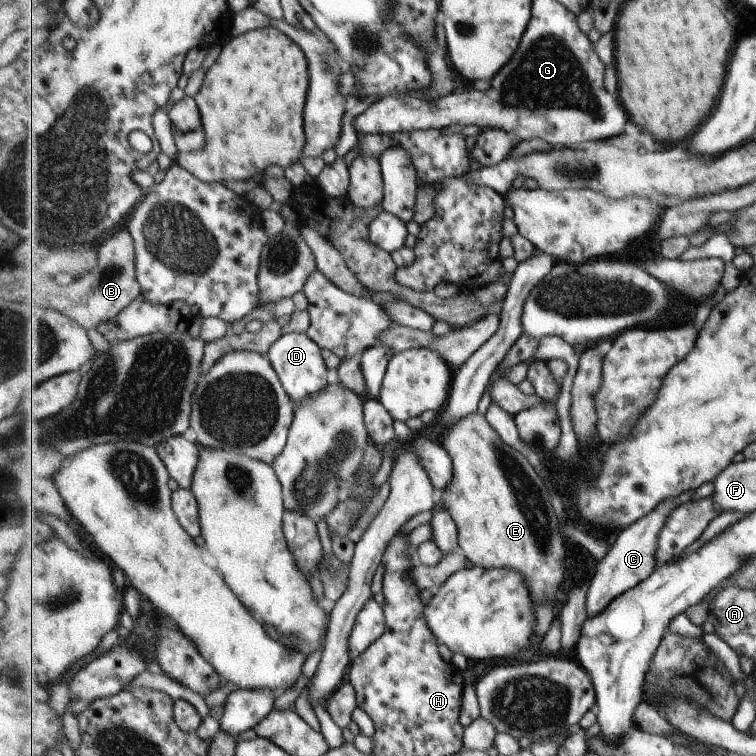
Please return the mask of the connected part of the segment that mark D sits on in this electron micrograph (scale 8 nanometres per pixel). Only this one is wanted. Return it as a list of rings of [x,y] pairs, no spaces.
[[[307,332],[283,334],[271,346],[267,355],[276,368],[285,390],[287,390],[296,405],[305,402],[305,400],[309,399],[309,396],[313,396],[313,394],[327,388],[329,367],[328,364],[325,364],[324,349]]]

